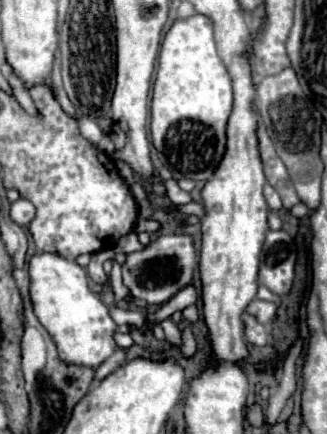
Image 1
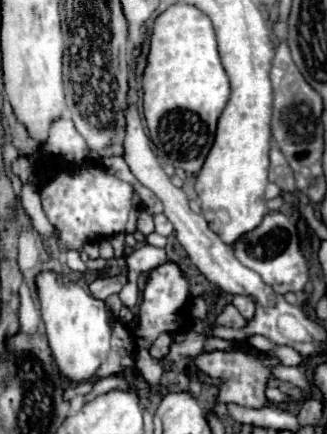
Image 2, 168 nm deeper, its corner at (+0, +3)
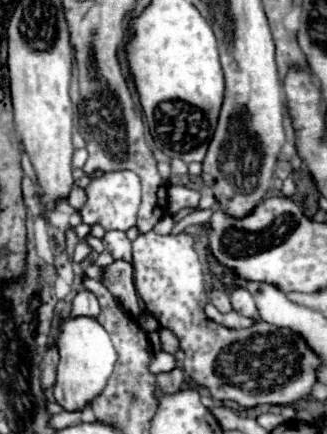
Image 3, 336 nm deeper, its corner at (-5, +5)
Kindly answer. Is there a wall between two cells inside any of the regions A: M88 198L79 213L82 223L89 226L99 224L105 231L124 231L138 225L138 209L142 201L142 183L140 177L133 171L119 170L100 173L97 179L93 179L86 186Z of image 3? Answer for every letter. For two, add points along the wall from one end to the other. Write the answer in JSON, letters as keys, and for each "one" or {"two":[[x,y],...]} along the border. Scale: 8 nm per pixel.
{"A":"one"}

